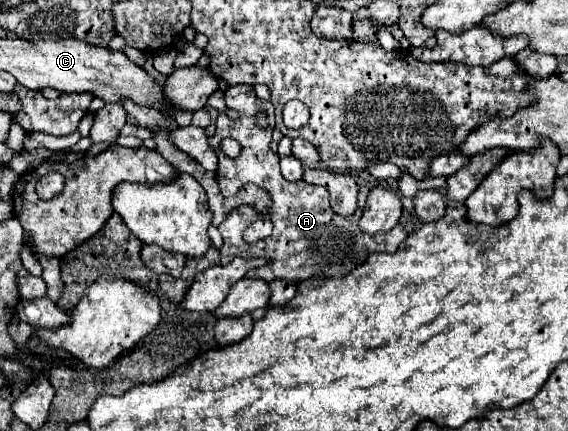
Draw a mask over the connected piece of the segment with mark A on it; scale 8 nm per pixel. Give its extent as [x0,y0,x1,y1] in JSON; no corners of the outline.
[209,86,413,284]

